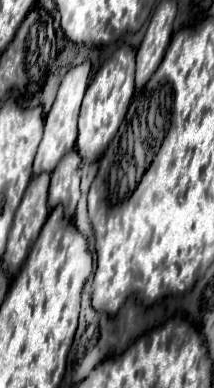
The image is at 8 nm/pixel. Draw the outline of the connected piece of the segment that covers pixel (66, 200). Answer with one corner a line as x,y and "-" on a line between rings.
77,150
67,152
63,160
59,160
55,172
51,172
49,186
49,208
61,204
65,208
65,216
71,220
77,200
79,200
79,164
81,156

